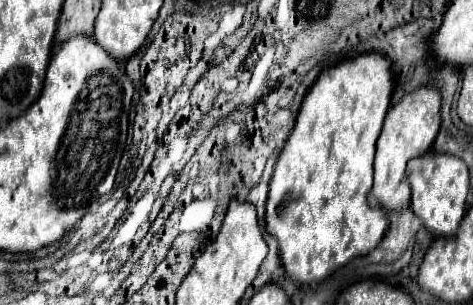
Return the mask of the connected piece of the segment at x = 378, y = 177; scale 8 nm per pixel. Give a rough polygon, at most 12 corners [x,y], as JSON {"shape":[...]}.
{"shape":[[420,86],[390,108],[376,142],[372,206],[410,202],[406,164],[440,130],[442,92]]}

